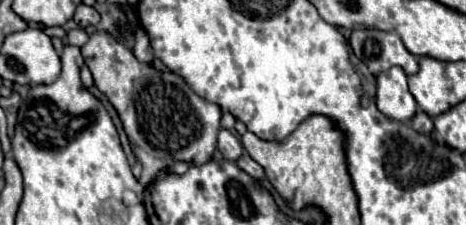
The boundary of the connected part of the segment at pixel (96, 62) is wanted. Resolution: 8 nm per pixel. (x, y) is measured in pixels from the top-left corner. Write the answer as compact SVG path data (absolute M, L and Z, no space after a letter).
M95 32L89 38L89 42L81 48L81 52L83 52L85 64L91 68L95 86L111 100L111 104L115 106L115 110L119 112L123 120L133 152L137 160L143 164L143 172L139 178L143 186L147 186L155 178L157 170L171 166L173 162L187 160L191 164L201 164L213 156L217 148L217 134L221 130L221 108L217 104L197 96L181 76L173 72L159 72L153 66L139 62L129 48L125 48L121 42L117 42L113 36L105 32Z

